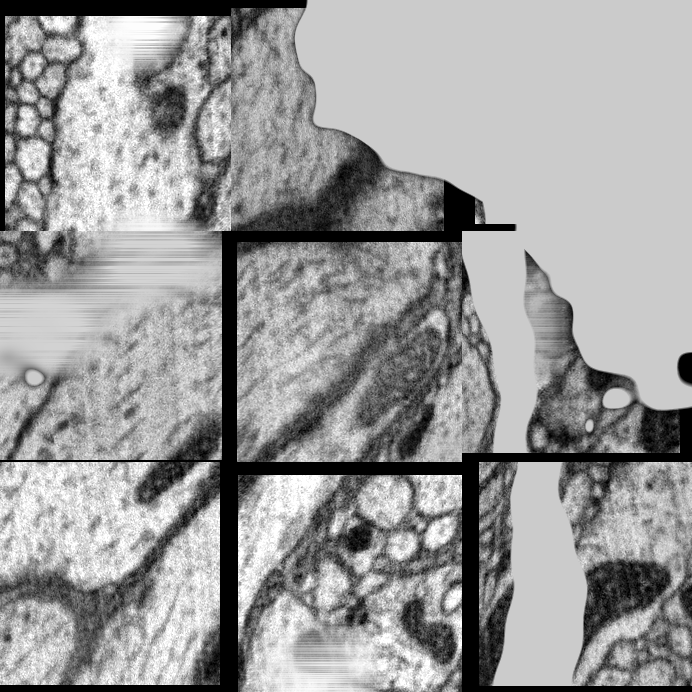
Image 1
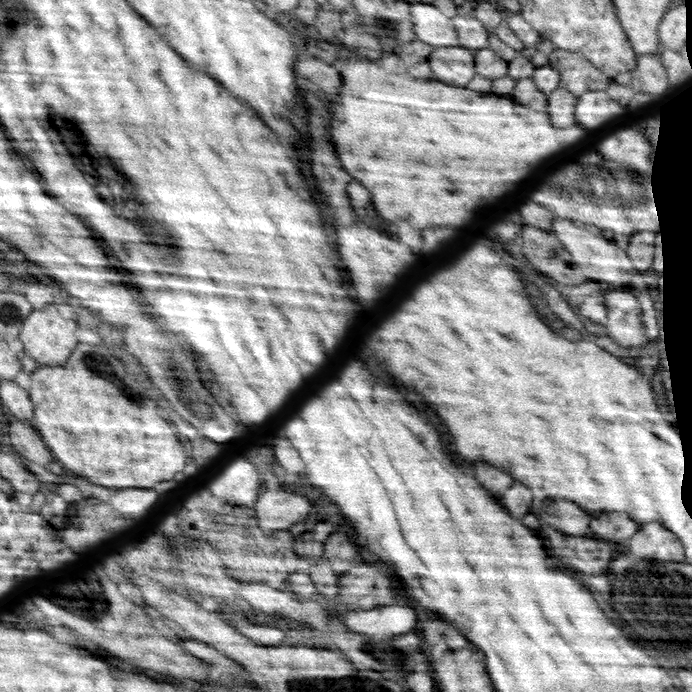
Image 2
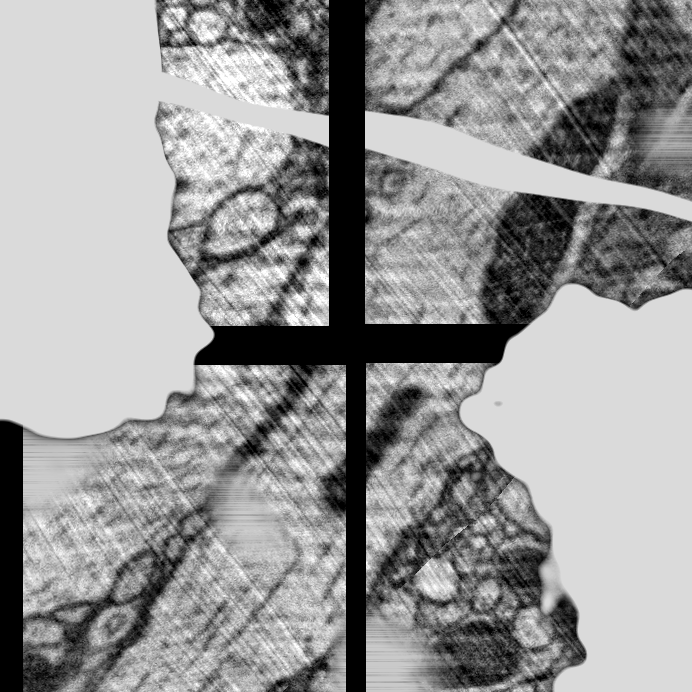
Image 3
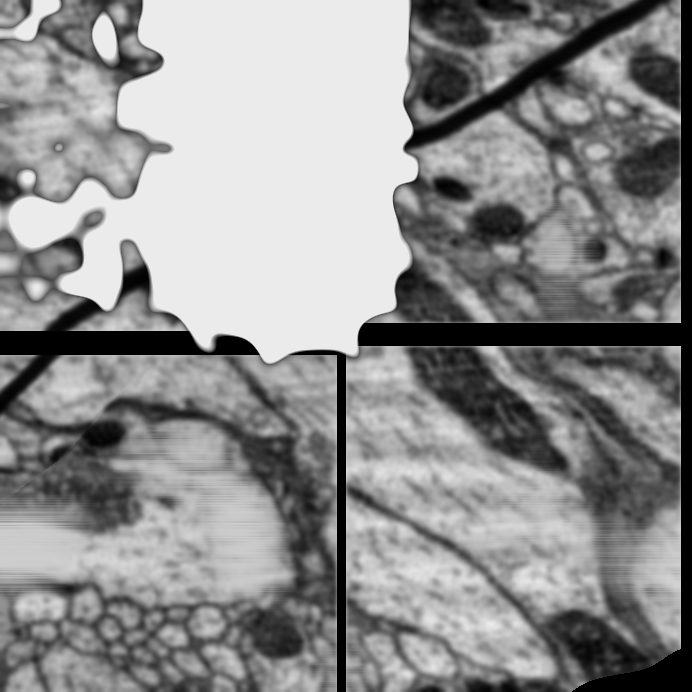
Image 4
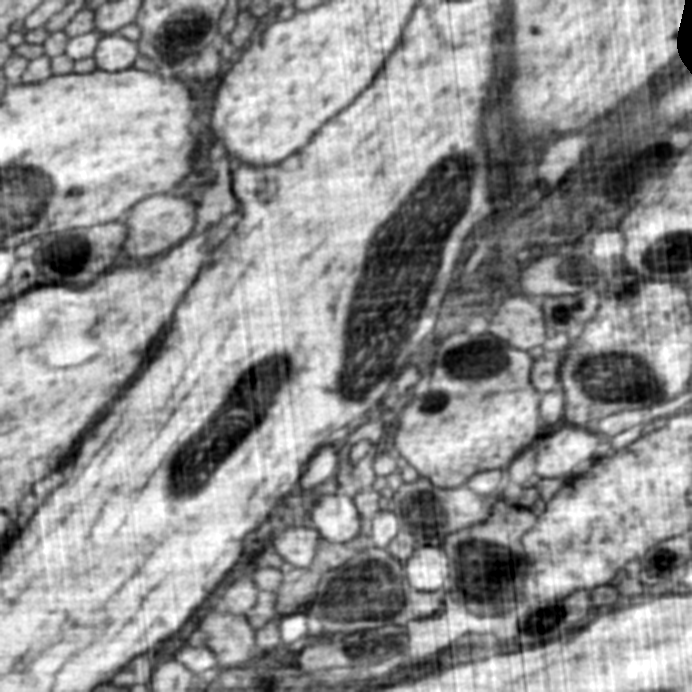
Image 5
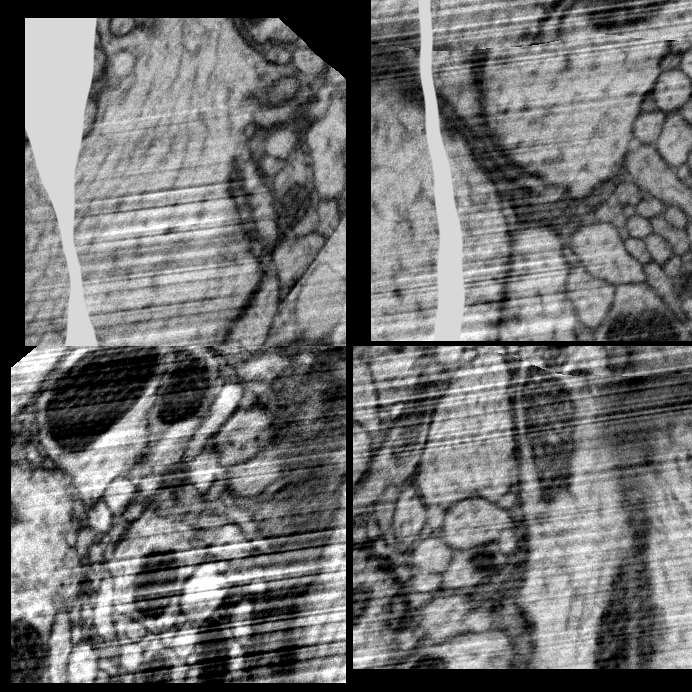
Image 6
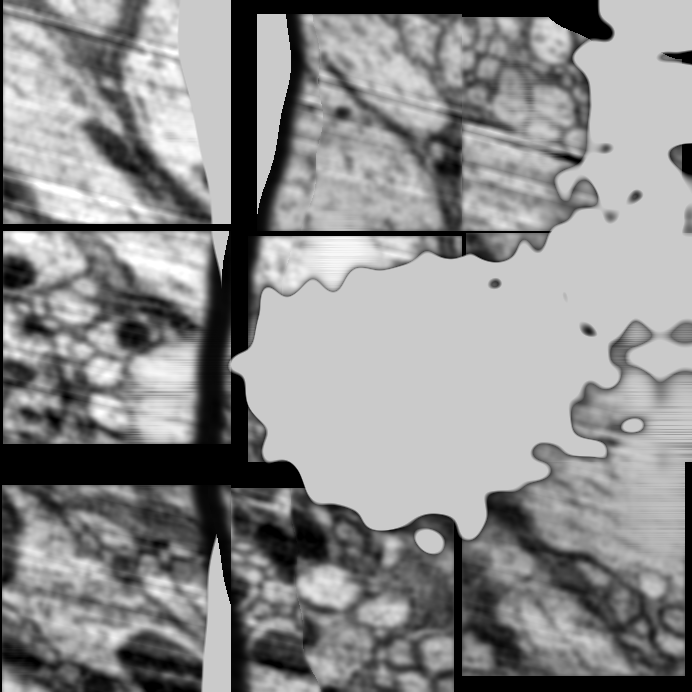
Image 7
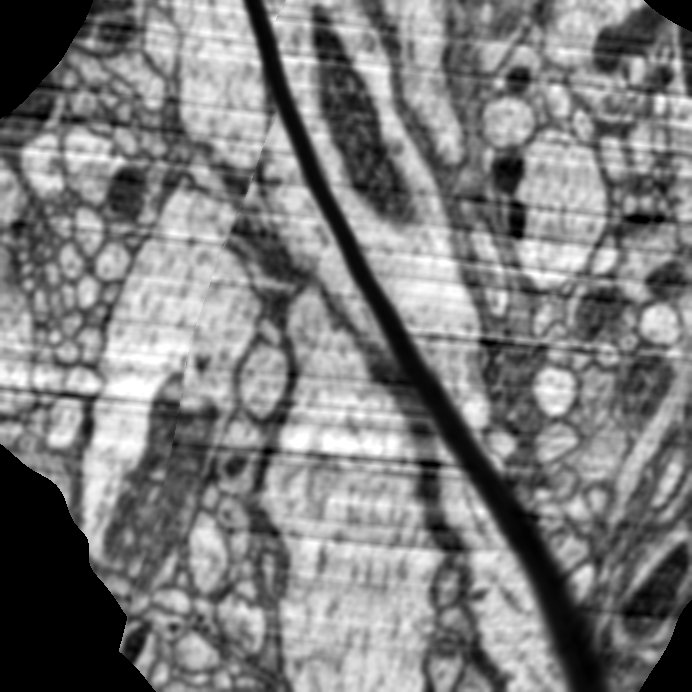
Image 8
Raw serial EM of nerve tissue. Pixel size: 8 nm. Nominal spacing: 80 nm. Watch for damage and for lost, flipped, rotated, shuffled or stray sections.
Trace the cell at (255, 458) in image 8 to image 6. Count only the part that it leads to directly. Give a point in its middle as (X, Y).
(292, 257)

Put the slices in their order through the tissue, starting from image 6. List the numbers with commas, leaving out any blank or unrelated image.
6, 7, 1, 2, 8, 4, 3, 5

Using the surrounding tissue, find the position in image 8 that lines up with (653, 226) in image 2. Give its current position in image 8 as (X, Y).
(144, 596)

